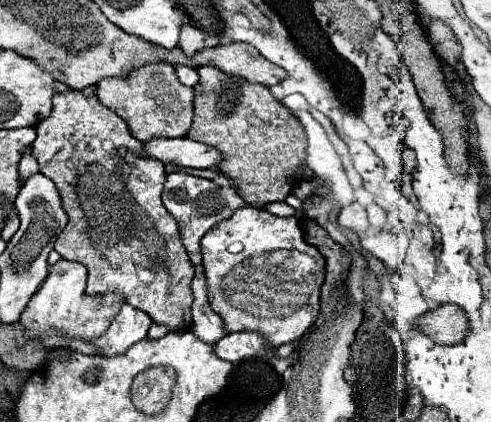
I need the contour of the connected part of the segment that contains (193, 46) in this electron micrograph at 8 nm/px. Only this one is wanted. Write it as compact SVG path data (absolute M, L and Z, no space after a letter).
M181 25L181 37L179 37L179 47L187 53L193 55L205 47L217 47L221 39L221 31L209 33L205 29L199 29L195 25Z

